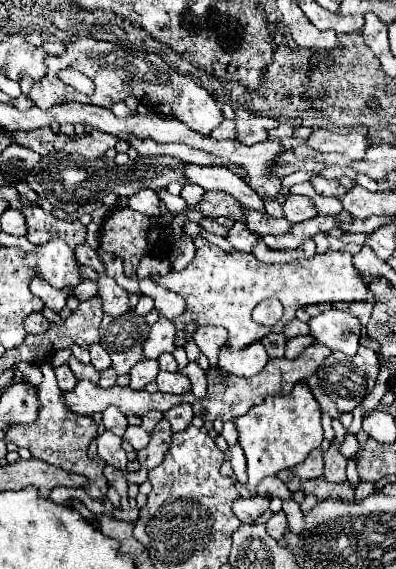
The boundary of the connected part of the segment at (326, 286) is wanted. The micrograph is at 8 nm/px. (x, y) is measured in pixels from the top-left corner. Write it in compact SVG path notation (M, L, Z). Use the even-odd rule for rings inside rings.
M209 244L197 248L195 260L187 270L171 270L165 276L153 276L153 280L187 300L185 314L177 318L179 328L185 328L189 320L195 320L195 326L223 326L229 332L227 346L233 350L245 348L269 332L283 332L283 326L295 318L297 308L323 302L357 302L367 300L369 294L369 286L355 268L349 252L325 252L293 264L265 264L253 254L223 252L219 246ZM263 298L279 298L285 308L283 318L273 328L261 326L251 318L251 310Z

